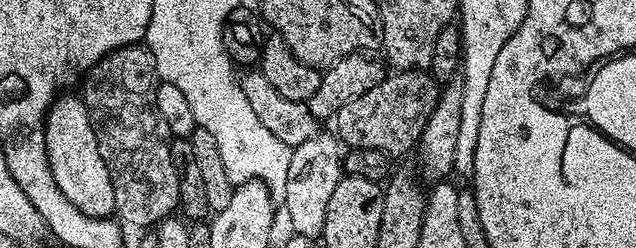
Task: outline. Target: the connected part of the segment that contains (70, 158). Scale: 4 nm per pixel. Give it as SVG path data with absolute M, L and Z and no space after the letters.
M75 93L60 94L46 116L43 144L47 147L47 160L53 181L57 181L57 189L61 189L61 193L65 193L65 197L81 209L81 213L94 219L105 219L114 216L117 211L113 181L101 157L89 109L78 94L71 94Z

